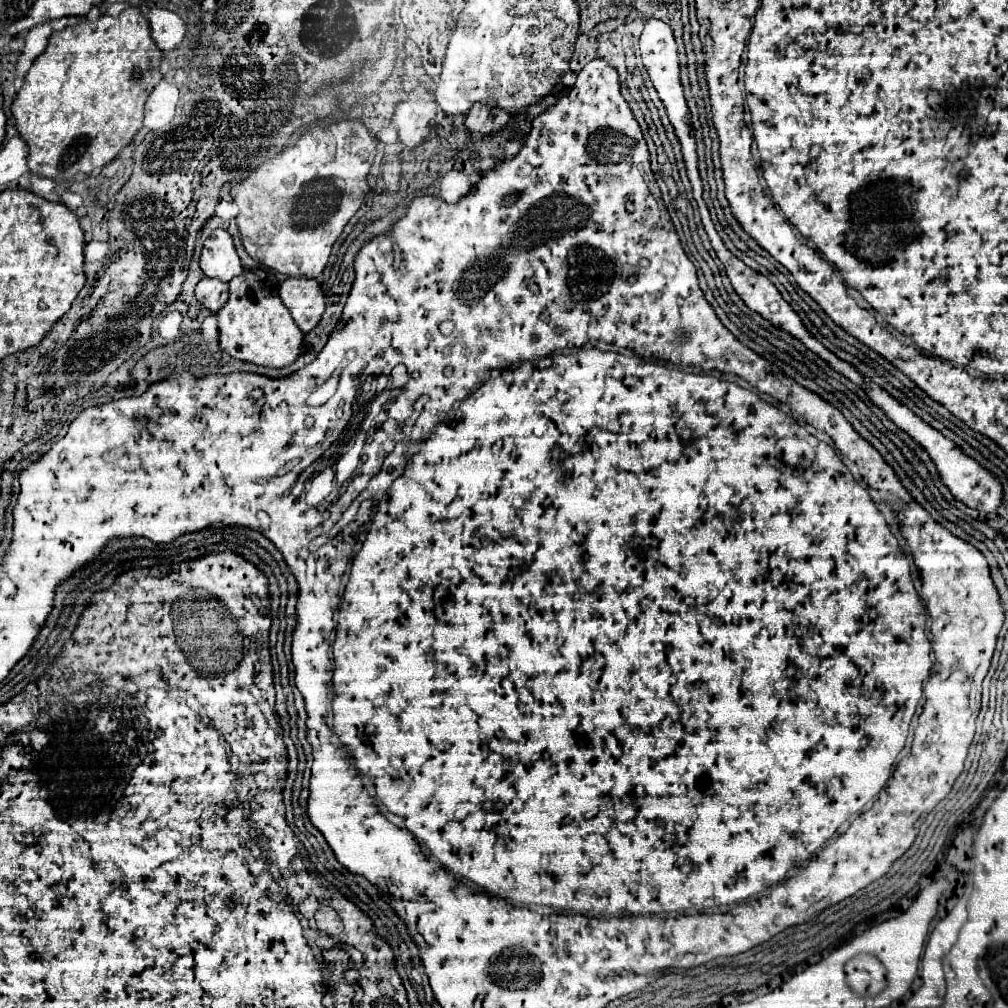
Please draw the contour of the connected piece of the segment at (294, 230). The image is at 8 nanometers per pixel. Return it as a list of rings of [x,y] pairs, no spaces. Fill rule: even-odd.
[[[346,119],[328,127],[310,127],[302,133],[296,145],[284,149],[274,159],[268,159],[252,171],[244,181],[230,189],[232,201],[240,213],[236,217],[238,231],[246,253],[288,277],[318,277],[330,257],[332,245],[350,221],[350,217],[362,207],[364,195],[368,193],[366,177],[376,155],[376,139],[370,135],[366,125],[358,119]]]

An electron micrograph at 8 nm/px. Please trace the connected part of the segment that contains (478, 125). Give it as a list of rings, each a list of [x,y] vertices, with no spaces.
[[[472,105],[466,115],[466,127],[472,133],[488,135],[494,131],[500,131],[508,123],[510,115],[506,111],[500,111],[500,107],[484,107],[484,105]]]

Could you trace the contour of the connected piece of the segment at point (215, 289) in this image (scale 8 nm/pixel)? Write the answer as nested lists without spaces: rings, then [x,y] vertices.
[[[204,277],[198,285],[196,285],[196,299],[210,309],[212,313],[216,313],[226,301],[228,301],[228,283],[220,281],[220,279],[210,279]]]

